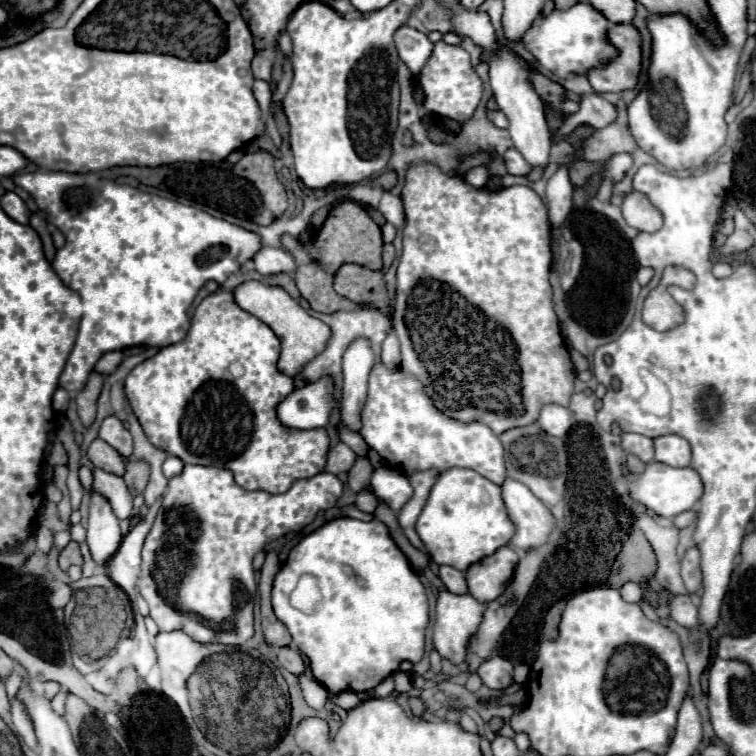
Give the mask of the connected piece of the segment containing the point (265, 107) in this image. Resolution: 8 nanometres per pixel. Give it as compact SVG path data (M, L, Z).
M255 80L253 94L255 94L255 100L259 102L259 108L263 112L269 112L269 108L271 108L271 86L269 86L269 82Z

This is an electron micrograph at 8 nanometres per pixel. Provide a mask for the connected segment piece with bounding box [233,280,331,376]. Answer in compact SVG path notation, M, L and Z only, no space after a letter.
M251 280L251 282L243 282L241 286L237 286L233 290L233 298L239 308L253 314L261 322L265 322L277 334L281 342L281 354L277 360L277 368L287 376L295 376L315 354L319 354L325 348L331 336L329 326L309 316L285 290L281 290L281 286L269 286L269 284Z

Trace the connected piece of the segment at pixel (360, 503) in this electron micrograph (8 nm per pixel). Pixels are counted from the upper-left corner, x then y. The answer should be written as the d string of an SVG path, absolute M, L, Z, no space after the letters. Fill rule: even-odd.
M359 492L359 494L357 494L357 502L355 502L355 506L357 506L359 510L363 510L363 512L373 512L375 506L377 506L377 498L375 498L375 494Z

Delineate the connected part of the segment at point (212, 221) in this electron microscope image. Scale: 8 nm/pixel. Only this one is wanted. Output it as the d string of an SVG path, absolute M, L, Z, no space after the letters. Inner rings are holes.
M41 170L41 172L31 172L31 174L19 174L19 176L15 178L15 182L17 182L17 186L25 188L25 190L35 198L39 210L47 216L47 220L49 220L51 224L55 224L55 226L63 232L63 236L65 236L67 242L65 242L65 246L63 246L61 250L55 252L53 268L55 268L55 272L59 274L59 278L61 278L71 290L75 290L75 292L81 296L81 300L83 300L83 304L85 304L85 312L83 312L83 318L81 318L81 324L79 324L77 340L75 340L75 344L73 344L73 350L71 350L71 354L69 354L69 358L67 358L67 364L65 364L65 368L63 368L63 372L61 372L61 376L59 376L59 386L65 388L65 390L71 392L71 394L79 392L79 390L85 386L87 376L91 374L95 362L97 362L97 360L101 358L101 354L105 354L105 352L123 350L123 348L129 348L129 346L155 346L155 348L165 348L165 346L171 346L171 344L181 342L181 340L187 336L189 326L191 326L191 318L187 316L189 306L193 304L193 300L195 300L197 292L201 290L201 286L205 286L209 280L225 282L229 274L237 272L239 266L241 266L243 262L251 260L251 258L255 256L255 252L261 248L259 238L257 238L255 234L243 230L243 228L239 228L239 226L233 226L233 224L229 224L229 222L225 222L225 220L213 218L213 216L209 216L207 212L203 212L203 210L199 210L199 208L185 206L185 204L179 204L179 202L175 202L175 200L167 200L167 198L153 196L153 194L141 194L141 192L137 192L137 190L131 188L131 186L117 184L117 182L113 182L113 180L107 180L107 178L89 178L89 182L85 182L85 178L73 178L73 174L67 174L67 172L43 172L43 170ZM85 186L99 190L99 198L109 198L109 200L111 200L111 206L107 206L107 208L105 208L105 206L81 206L81 202L89 202L89 190L85 190ZM67 190L69 190L69 206L75 206L75 208L67 208L67 204L65 204L65 194L67 194Z

